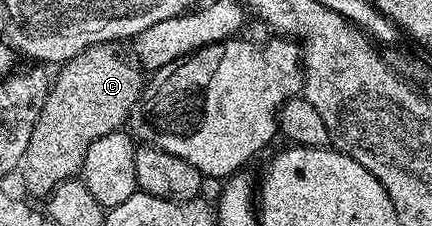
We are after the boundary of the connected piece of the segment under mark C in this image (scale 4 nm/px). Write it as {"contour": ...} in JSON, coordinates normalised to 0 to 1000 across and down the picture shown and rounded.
{"contour":[[[220,190],[157,261],[120,354],[100,500],[90,500],[90,535],[81,535],[81,588],[72,588],[58,717],[44,757],[81,858],[111,867],[146,801],[171,788],[201,695],[201,659],[211,659],[229,606],[282,575],[301,540],[340,350],[329,301],[306,257],[287,261],[271,217],[257,190]]]}

